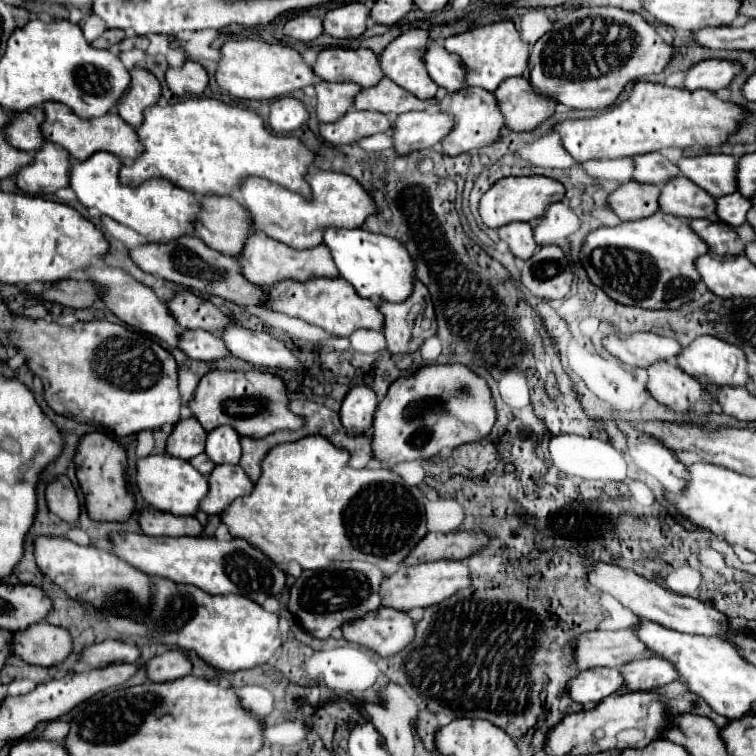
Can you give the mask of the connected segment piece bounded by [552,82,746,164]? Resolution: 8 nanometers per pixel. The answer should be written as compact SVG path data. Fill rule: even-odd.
M636 82L622 102L608 106L604 112L582 118L564 120L552 130L560 134L562 146L572 154L576 162L600 160L600 158L628 158L644 152L656 152L660 148L688 148L696 142L700 146L718 146L738 128L738 122L746 112L732 104L720 100L708 90L682 90L668 88L652 82Z

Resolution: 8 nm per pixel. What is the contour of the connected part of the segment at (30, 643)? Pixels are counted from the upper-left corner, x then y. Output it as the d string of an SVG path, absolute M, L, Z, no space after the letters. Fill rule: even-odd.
M38 622L38 626L14 634L14 654L36 666L62 664L72 654L72 648L72 634L48 622Z

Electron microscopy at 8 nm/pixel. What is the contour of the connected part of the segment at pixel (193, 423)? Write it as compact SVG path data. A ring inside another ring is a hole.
M196 418L180 420L174 426L174 432L168 438L166 452L170 456L182 458L182 460L192 460L194 456L202 454L206 448L206 430Z

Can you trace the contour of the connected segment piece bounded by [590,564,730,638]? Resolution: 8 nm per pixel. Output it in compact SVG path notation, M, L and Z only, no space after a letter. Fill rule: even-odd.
M598 564L592 572L590 572L590 584L600 588L602 592L612 594L616 600L620 600L628 610L632 610L638 618L662 624L670 630L676 632L684 632L684 634L702 634L702 636L716 636L716 638L724 638L730 632L730 622L728 618L718 612L712 604L706 604L698 598L690 598L690 596L680 596L674 594L670 590L666 590L664 586L646 580L644 576L638 576L632 570L624 570L612 564Z

